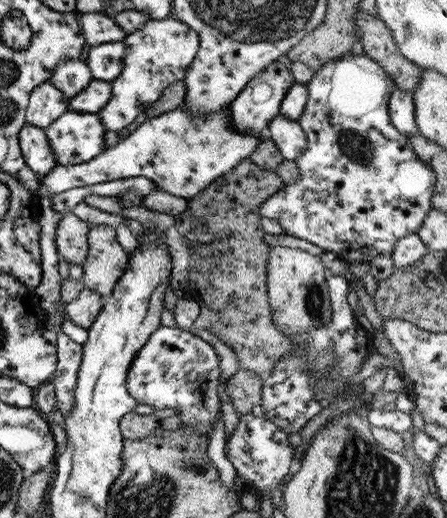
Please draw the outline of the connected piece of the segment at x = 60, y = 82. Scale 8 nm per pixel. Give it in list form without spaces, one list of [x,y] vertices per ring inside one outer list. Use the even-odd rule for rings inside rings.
[[[71,59],[71,61],[65,61],[55,67],[50,82],[69,100],[71,97],[79,95],[93,81],[93,78],[86,62]]]

